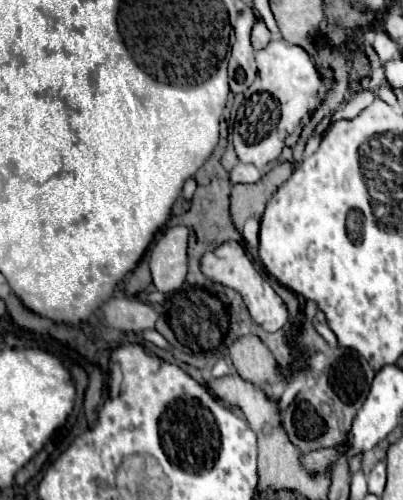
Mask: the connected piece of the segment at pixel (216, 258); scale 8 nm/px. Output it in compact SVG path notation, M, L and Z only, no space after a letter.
M223 242L215 250L209 250L201 258L201 272L205 278L209 278L215 284L223 284L227 288L233 288L243 296L243 302L247 304L251 316L255 322L259 322L267 332L277 332L287 324L287 308L283 300L275 294L275 290L269 286L269 282L253 268L251 260L247 258L245 250L237 242Z

